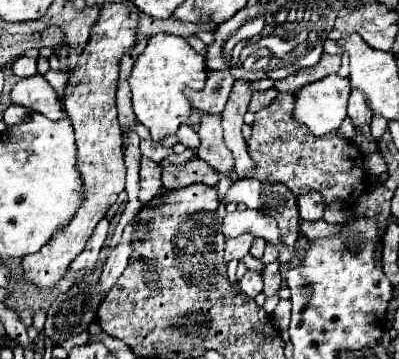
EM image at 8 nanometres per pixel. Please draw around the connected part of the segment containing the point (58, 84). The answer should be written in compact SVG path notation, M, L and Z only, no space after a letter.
M49 70L43 75L44 78L49 82L49 84L57 91L59 97L64 97L64 90L69 82L69 77L71 72L60 72Z

